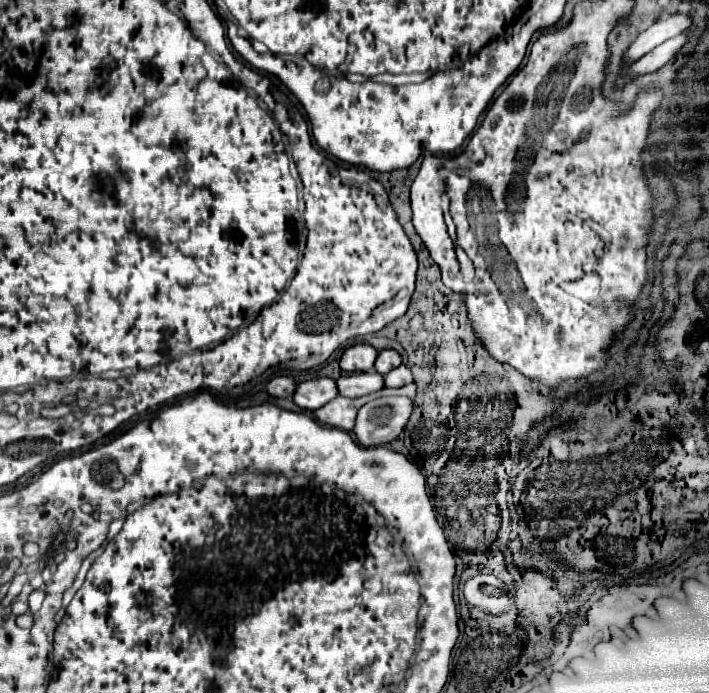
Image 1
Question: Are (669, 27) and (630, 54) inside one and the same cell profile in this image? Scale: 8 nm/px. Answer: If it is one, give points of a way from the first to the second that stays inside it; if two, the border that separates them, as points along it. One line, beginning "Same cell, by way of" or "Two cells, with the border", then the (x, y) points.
Same cell, by way of (649, 42)

